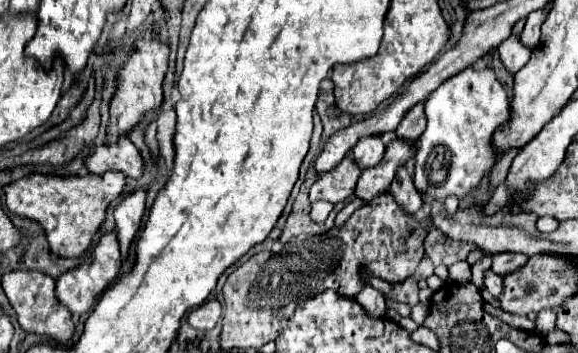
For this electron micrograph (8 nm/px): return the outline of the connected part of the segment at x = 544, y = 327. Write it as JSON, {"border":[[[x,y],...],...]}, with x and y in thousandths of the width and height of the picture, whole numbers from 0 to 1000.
{"border":[[[943,873],[936,878],[927,901],[926,943],[945,955],[946,946],[960,932],[964,875]]]}

